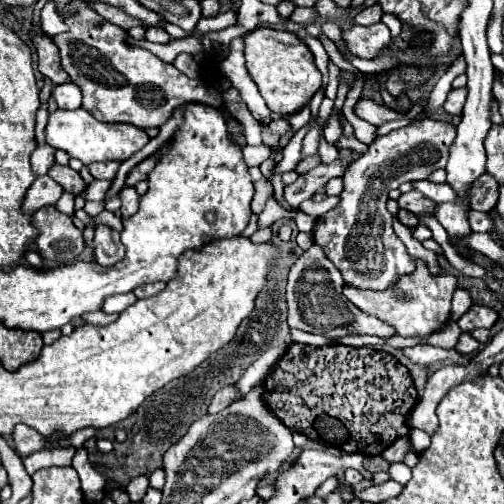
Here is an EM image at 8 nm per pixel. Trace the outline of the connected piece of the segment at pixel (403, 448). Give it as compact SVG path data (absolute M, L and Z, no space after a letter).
M400 437L396 443L392 443L382 451L382 457L386 459L386 463L396 463L396 461L402 461L408 451L410 451L410 439Z

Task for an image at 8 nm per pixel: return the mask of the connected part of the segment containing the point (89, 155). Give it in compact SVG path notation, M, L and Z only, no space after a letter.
M78 107L74 111L56 109L50 113L46 125L46 143L54 149L66 151L74 159L80 159L84 165L90 165L96 161L126 161L148 143L148 135L144 129L138 129L130 123L102 123L94 119L92 113Z

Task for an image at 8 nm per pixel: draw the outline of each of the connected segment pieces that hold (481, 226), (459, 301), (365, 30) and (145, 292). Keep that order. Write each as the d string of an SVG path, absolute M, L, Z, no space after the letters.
M470 209L468 220L473 232L490 233L494 230L494 222L489 213L483 213Z
M456 289L452 299L452 321L458 321L468 309L470 309L470 293L464 289Z
M374 23L370 27L354 25L348 33L342 33L346 49L360 59L374 59L390 43L390 31L384 23Z
M146 283L146 285L140 285L140 287L136 287L136 289L134 289L134 295L136 295L138 299L152 297L152 295L160 293L164 287L166 287L164 283Z

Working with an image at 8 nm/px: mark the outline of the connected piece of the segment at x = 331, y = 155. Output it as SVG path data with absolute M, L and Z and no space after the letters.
M324 136L321 137L319 147L318 147L318 153L320 154L321 160L324 163L330 163L338 157L338 150L335 148L335 146L330 145L324 138Z

